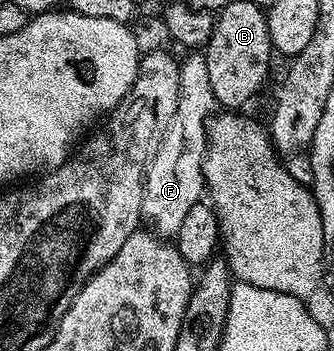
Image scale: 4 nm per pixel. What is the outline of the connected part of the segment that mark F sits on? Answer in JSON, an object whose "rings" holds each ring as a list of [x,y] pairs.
{"rings":[[[189,53],[186,59],[180,60],[179,69],[179,101],[175,105],[175,114],[171,121],[167,121],[167,129],[163,133],[163,141],[159,141],[159,153],[149,162],[149,168],[145,174],[145,192],[143,193],[143,205],[141,214],[144,222],[150,223],[152,230],[162,237],[176,237],[179,233],[179,225],[183,225],[185,214],[191,210],[191,205],[202,202],[206,194],[205,174],[203,173],[203,161],[205,160],[205,146],[207,137],[205,128],[215,111],[217,98],[211,93],[211,80],[207,78],[207,61],[204,54]]]}

